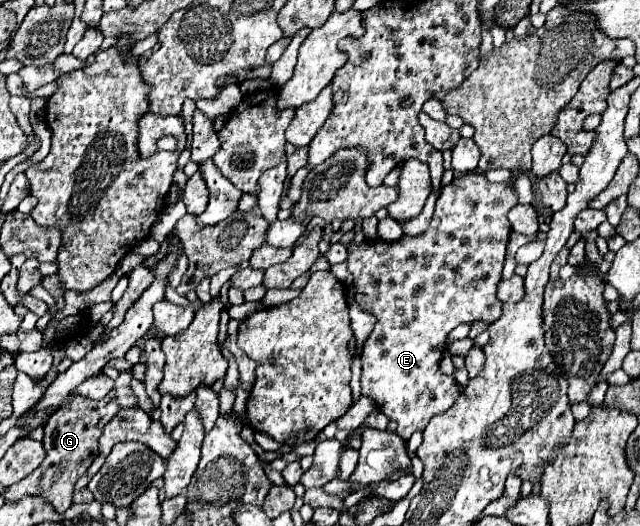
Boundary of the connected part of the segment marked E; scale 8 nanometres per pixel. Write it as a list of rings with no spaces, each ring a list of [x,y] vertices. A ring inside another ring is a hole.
[[[470,173],[470,175],[458,175],[452,179],[450,185],[442,187],[442,193],[436,201],[436,209],[434,209],[434,215],[432,215],[432,221],[430,221],[430,227],[426,233],[418,235],[418,237],[408,237],[408,235],[402,235],[398,241],[394,243],[384,243],[384,241],[378,241],[378,243],[372,243],[372,241],[366,241],[362,245],[356,245],[356,243],[350,243],[350,251],[348,251],[348,271],[354,275],[354,285],[356,285],[356,299],[364,305],[364,309],[372,311],[378,319],[378,323],[374,325],[372,333],[368,335],[368,339],[364,341],[364,347],[362,347],[362,377],[360,377],[360,383],[362,383],[362,395],[364,397],[370,397],[374,401],[374,405],[392,421],[398,423],[398,429],[396,433],[402,437],[402,439],[410,439],[412,433],[416,431],[422,431],[430,417],[436,415],[436,413],[442,413],[446,411],[448,407],[452,407],[452,403],[458,399],[460,395],[460,387],[456,383],[454,377],[450,375],[444,375],[442,369],[440,369],[440,359],[442,359],[442,353],[446,349],[446,337],[448,333],[462,325],[462,323],[468,323],[468,321],[486,321],[486,323],[494,323],[498,317],[500,317],[500,309],[502,309],[502,303],[496,299],[496,285],[500,281],[500,273],[502,273],[502,265],[504,265],[504,253],[506,253],[506,243],[508,243],[508,235],[510,235],[510,221],[508,221],[508,211],[516,205],[516,195],[512,191],[512,187],[508,187],[506,183],[490,183],[486,179],[484,173]]]

